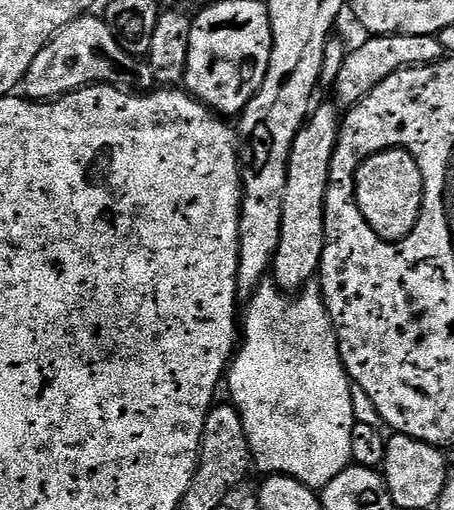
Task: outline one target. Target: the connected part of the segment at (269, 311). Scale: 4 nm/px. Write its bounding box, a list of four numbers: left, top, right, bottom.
[228,282,356,490]

